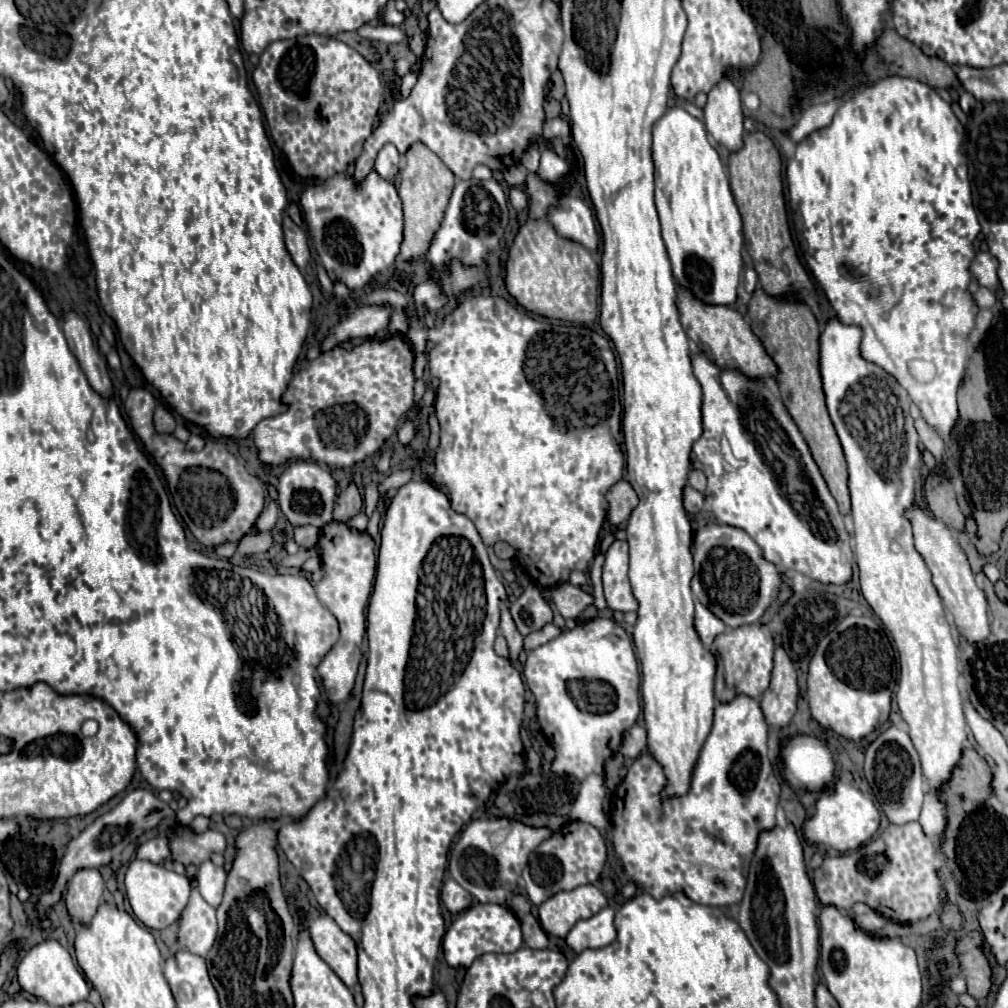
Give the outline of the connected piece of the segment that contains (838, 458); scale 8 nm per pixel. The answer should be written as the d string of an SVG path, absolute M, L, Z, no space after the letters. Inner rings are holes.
M762 289L752 293L748 303L748 315L752 319L752 331L760 337L766 353L776 363L778 371L774 381L778 385L780 397L788 407L794 423L798 425L800 433L804 435L816 465L820 467L832 497L838 501L840 513L850 513L850 491L848 491L848 465L844 457L844 449L836 435L836 429L828 417L824 391L822 391L822 377L820 377L820 329L804 301L788 301L788 299L774 299L766 295ZM764 321L766 327L762 331L756 329L756 323Z

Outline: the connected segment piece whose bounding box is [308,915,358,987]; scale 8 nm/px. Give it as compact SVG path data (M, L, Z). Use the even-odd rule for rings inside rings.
M320 915L308 923L310 939L314 943L316 953L330 965L330 969L344 981L346 987L354 987L356 977L356 945L350 935L346 935L338 923Z

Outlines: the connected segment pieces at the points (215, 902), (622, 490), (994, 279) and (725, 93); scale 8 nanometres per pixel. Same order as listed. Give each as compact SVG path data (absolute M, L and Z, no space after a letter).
M208 861L208 865L200 865L198 889L208 905L218 907L222 903L224 883L226 883L226 871L222 867L218 867L212 861Z
M618 481L612 485L612 489L606 493L606 499L610 503L608 507L608 521L614 527L620 527L622 523L628 521L632 509L638 505L638 497L628 481Z
M978 253L976 259L970 265L972 277L978 281L980 287L990 289L992 293L998 293L998 261L990 253Z
M722 79L708 93L708 103L704 105L704 123L712 139L728 153L736 153L744 147L742 101L730 79Z

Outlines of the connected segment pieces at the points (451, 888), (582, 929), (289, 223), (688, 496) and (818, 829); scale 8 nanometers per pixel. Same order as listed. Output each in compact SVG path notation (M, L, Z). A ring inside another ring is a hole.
M448 879L442 887L442 901L450 913L460 913L472 905L472 895L454 879Z
M604 907L590 919L580 919L566 937L566 943L576 951L584 949L600 949L616 939L614 927L614 909Z
M288 215L284 217L284 239L286 239L286 249L292 257L292 261L300 269L304 269L310 261L310 249L306 243L306 235L298 225L294 225L294 221Z
M688 485L688 487L684 489L684 509L686 509L688 513L696 515L696 513L702 511L702 507L704 507L704 495L698 493L696 489L692 489L692 487Z
M838 781L834 787L820 793L816 801L816 815L806 821L804 835L810 843L830 845L838 851L850 851L866 843L876 833L878 825L880 825L880 811L876 809L874 801L868 799L860 789Z

